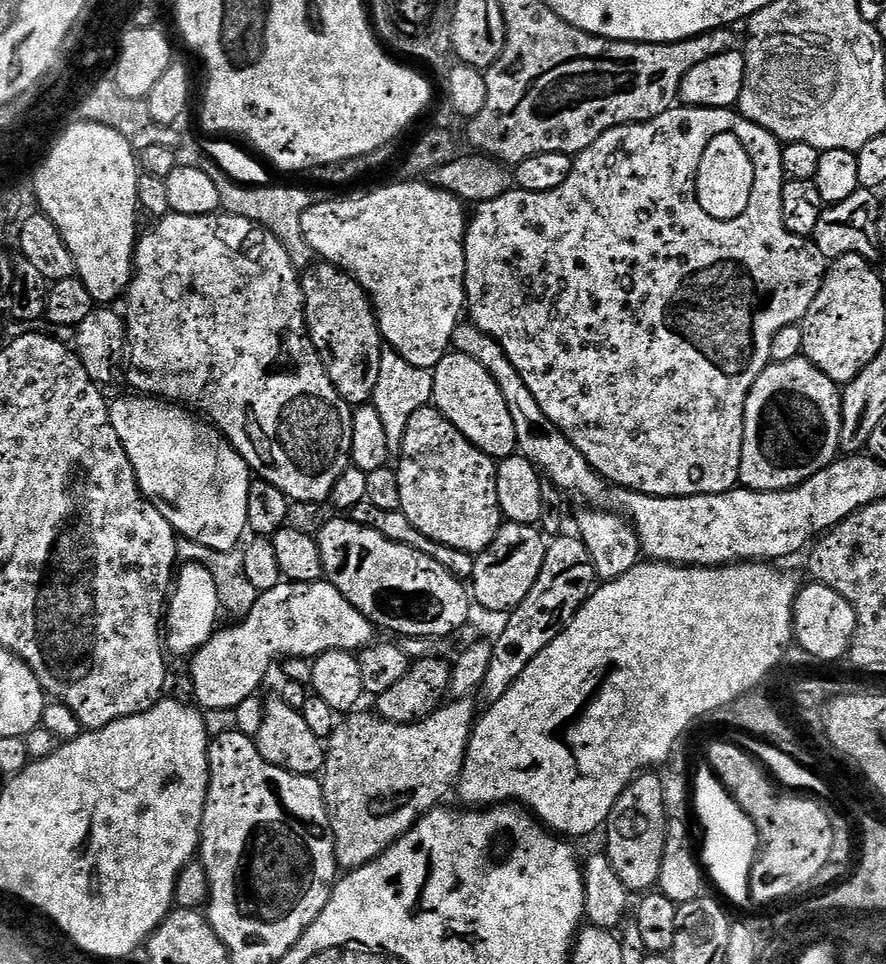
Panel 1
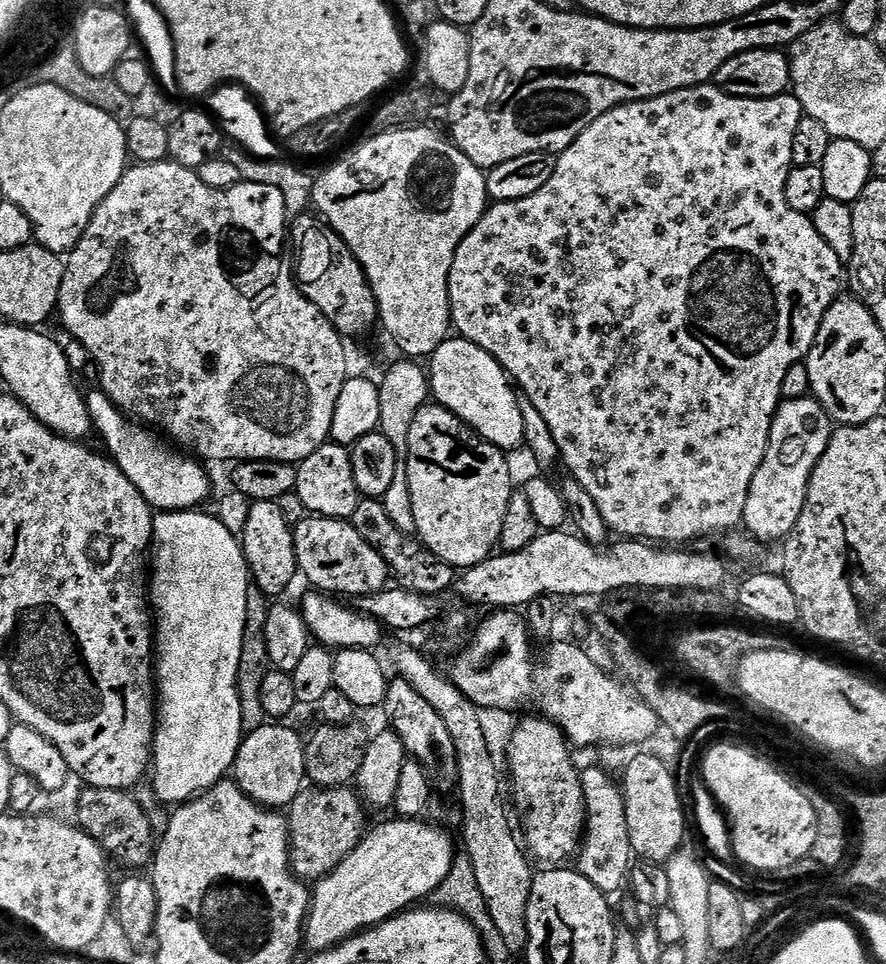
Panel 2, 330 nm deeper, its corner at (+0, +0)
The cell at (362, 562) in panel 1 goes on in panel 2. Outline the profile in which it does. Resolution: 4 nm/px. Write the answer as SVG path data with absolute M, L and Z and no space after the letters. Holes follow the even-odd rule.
M309 518L295 525L292 537L299 575L305 576L313 589L324 594L359 598L373 596L389 587L390 573L382 554L378 554L378 550L374 550L358 530L354 530L351 522Z

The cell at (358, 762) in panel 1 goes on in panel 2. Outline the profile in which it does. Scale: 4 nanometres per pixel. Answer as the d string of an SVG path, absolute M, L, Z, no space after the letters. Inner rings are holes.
M309 787L290 806L290 867L305 882L319 882L338 867L360 844L369 827L364 817L366 804L351 787L320 788Z

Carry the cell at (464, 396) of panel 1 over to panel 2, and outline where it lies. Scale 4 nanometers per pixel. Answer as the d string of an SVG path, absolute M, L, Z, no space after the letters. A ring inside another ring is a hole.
M463 338L443 340L430 357L430 392L435 403L449 408L476 435L501 450L520 448L524 443L522 410L518 410L517 393L503 366L486 350Z

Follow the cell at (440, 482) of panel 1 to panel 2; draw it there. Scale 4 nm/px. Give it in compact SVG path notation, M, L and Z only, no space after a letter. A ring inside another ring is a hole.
M429 402L410 425L408 477L415 535L442 562L457 570L473 568L497 551L506 506L514 485L501 449L476 435L449 408Z

